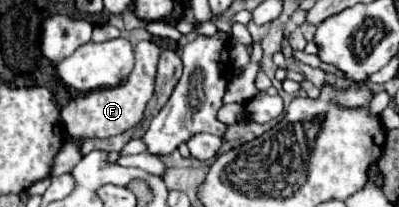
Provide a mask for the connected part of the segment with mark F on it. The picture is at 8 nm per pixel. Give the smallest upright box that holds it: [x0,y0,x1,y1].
[61,40,159,138]

